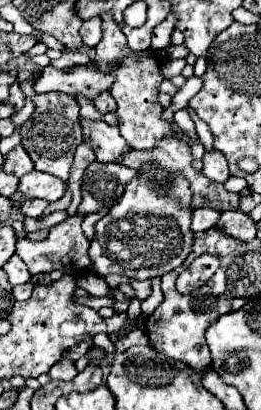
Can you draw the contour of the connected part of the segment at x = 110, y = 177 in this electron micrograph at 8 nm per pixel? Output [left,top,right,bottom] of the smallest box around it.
[77,162,137,216]

